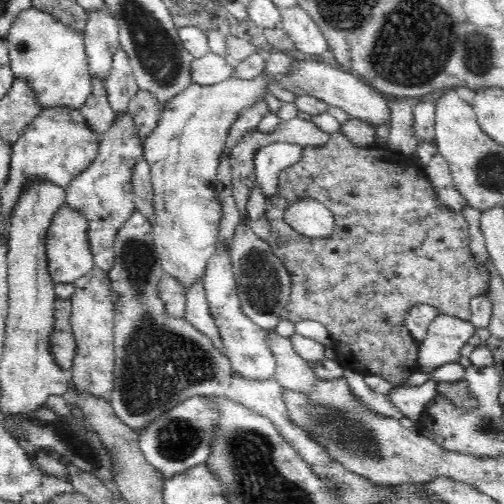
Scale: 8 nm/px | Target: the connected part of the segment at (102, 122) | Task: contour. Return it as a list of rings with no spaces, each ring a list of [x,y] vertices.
[[[94,74],[90,96],[86,99],[84,106],[79,108],[81,113],[85,115],[86,122],[94,130],[97,130],[98,134],[102,135],[106,132],[107,127],[110,126],[115,116],[107,96],[108,91],[105,85],[105,78]]]

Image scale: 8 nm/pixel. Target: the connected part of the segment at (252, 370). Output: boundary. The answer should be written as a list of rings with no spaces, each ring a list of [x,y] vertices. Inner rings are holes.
[[[219,238],[216,242],[216,250],[209,258],[203,276],[203,284],[210,312],[227,348],[231,369],[248,382],[275,379],[276,361],[274,353],[266,348],[266,329],[253,323],[240,308],[237,282],[231,261],[231,240],[226,241],[226,239]]]

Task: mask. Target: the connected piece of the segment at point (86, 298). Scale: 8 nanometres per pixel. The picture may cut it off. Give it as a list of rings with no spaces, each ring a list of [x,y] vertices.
[[[94,266],[75,280],[75,291],[71,296],[71,325],[73,328],[75,356],[69,373],[72,388],[79,394],[88,394],[94,398],[109,401],[114,392],[114,374],[116,374],[114,346],[114,303],[110,297],[108,273]]]

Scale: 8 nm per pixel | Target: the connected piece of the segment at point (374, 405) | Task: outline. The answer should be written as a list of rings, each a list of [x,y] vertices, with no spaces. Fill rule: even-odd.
[[[344,369],[344,377],[353,388],[354,395],[358,395],[362,399],[362,403],[366,403],[366,407],[370,407],[370,411],[376,411],[380,415],[390,416],[398,420],[404,418],[404,413],[400,411],[400,408],[394,406],[387,394],[378,394],[378,392],[368,388],[368,384],[364,382],[364,376],[360,372]]]

